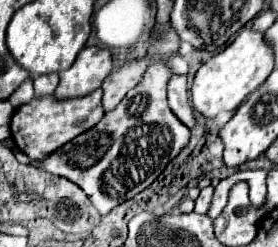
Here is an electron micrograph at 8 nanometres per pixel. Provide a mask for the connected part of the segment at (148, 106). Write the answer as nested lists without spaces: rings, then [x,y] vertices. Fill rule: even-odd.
[[[163,64],[149,66],[141,82],[129,90],[119,106],[111,114],[105,114],[93,130],[71,140],[63,150],[47,156],[43,162],[33,160],[33,166],[75,182],[89,196],[101,216],[133,198],[153,184],[165,166],[189,144],[187,126],[177,120],[167,104],[167,82],[171,76],[171,68]],[[143,124],[147,128],[141,130],[139,136],[131,136],[133,128]]]

